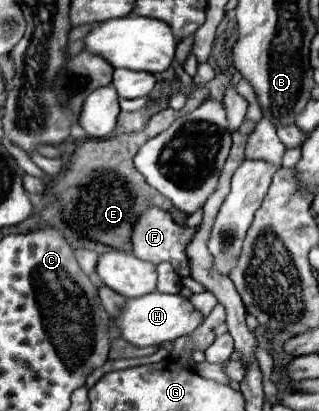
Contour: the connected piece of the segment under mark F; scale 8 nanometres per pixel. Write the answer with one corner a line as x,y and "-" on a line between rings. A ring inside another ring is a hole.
148,208
140,220
134,226
132,232
132,246
134,246
134,256
152,262
152,264
160,264
160,262
170,262
174,266
174,270
180,276
190,276
190,268
188,268
188,258
186,258
186,244
190,242
190,238
194,236
196,228
186,228
180,226
172,220
172,216
160,208

